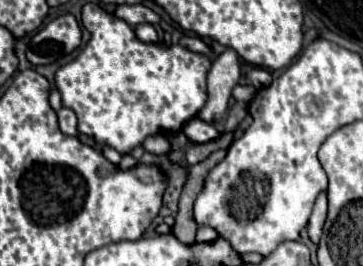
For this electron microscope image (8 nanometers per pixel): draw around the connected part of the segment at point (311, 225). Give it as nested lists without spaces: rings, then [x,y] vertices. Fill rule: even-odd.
[[[322,192],[316,198],[314,210],[312,210],[312,216],[310,216],[310,222],[308,222],[308,234],[310,234],[310,240],[314,244],[318,244],[318,240],[320,240],[324,220],[326,220],[326,192]]]

